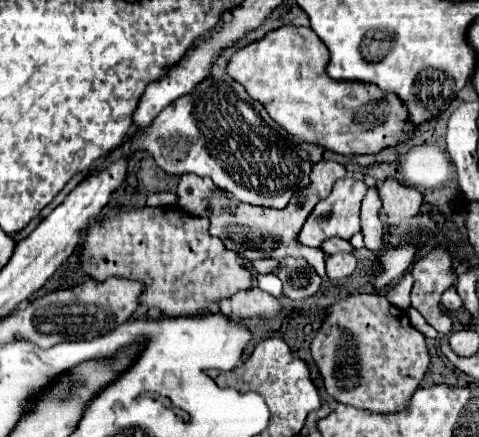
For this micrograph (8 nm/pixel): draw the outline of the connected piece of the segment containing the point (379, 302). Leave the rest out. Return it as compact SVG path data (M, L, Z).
M378 292L348 294L326 310L324 322L330 322L332 328L318 328L310 352L326 392L336 402L368 412L394 414L404 410L430 366L424 334L412 328L406 310L392 306Z

